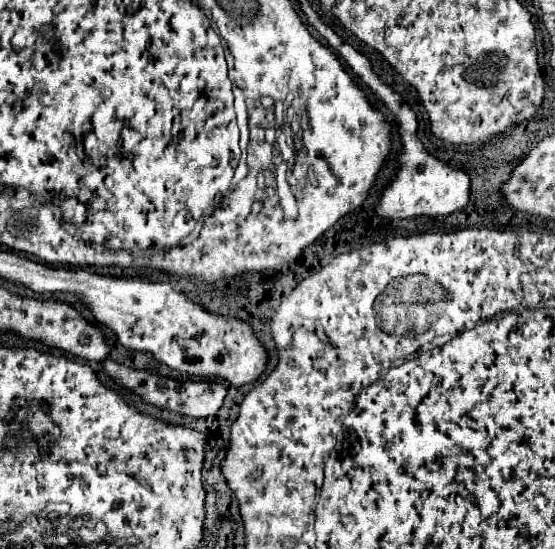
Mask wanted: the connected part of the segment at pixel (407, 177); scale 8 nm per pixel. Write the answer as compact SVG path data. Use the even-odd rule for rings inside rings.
M344 54L342 58L352 68L352 72L358 74L366 82L366 86L376 94L376 98L380 98L384 102L384 106L396 116L402 144L404 144L404 152L400 156L400 170L398 170L396 178L392 180L392 184L382 192L380 204L376 206L376 214L382 218L414 218L414 216L436 218L436 216L448 216L456 210L466 208L468 198L470 198L468 174L462 170L450 168L448 164L444 164L442 160L438 160L426 152L424 144L418 138L418 118L416 118L414 110L408 106L408 102L404 102L400 98L398 92L392 90L392 86L388 86L372 70L372 64L364 54Z

